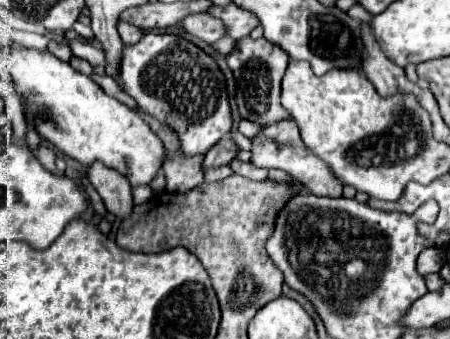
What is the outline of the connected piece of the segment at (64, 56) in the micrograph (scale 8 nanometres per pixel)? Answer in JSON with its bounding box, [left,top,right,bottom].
[48,42,72,62]

